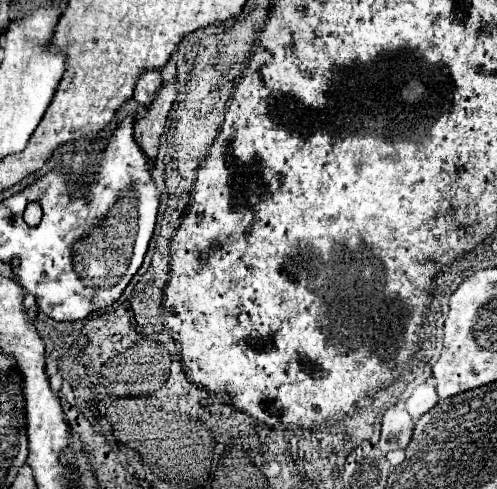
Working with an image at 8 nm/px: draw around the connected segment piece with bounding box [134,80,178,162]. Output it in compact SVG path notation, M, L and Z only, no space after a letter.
M178 80L164 82L162 88L158 88L156 92L156 100L146 108L144 118L136 120L134 124L134 136L144 154L150 158L150 162L154 162L158 154L158 138L164 132L164 124L176 96L178 96Z

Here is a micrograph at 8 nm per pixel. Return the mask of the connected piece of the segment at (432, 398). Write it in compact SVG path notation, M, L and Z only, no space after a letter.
M434 378L414 386L412 394L406 398L406 408L414 420L418 420L424 412L428 412L438 402L438 394L434 390Z

